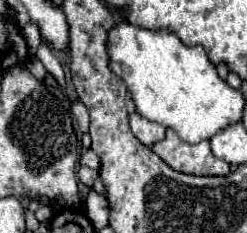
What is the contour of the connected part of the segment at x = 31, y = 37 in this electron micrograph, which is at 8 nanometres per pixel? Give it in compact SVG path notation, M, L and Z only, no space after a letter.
M28 22L28 26L22 26L20 30L22 30L22 34L24 34L24 40L28 42L28 52L30 52L30 56L34 56L34 54L36 54L36 48L38 48L40 42L42 42L42 38L40 38L40 28L38 28L34 22Z

